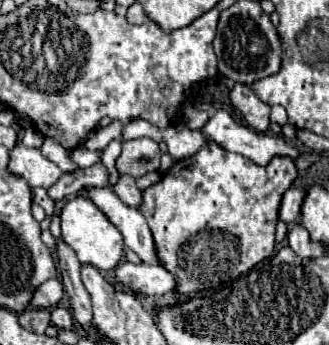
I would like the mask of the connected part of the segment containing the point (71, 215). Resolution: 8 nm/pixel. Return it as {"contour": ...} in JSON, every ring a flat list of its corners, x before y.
{"contour":[[77,195,65,203,61,211,61,235,63,241,77,253,81,263,91,263,93,267,107,271,115,269,123,257,123,237,117,227,105,217,105,213,85,195]]}

